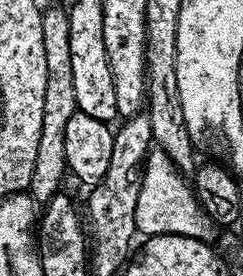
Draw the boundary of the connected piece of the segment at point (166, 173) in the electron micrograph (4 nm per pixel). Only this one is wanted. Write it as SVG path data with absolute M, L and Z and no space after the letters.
M160 150L150 151L144 165L139 190L139 202L135 202L135 222L137 231L142 237L151 236L186 236L196 240L212 241L212 236L219 232L205 214L186 177Z

